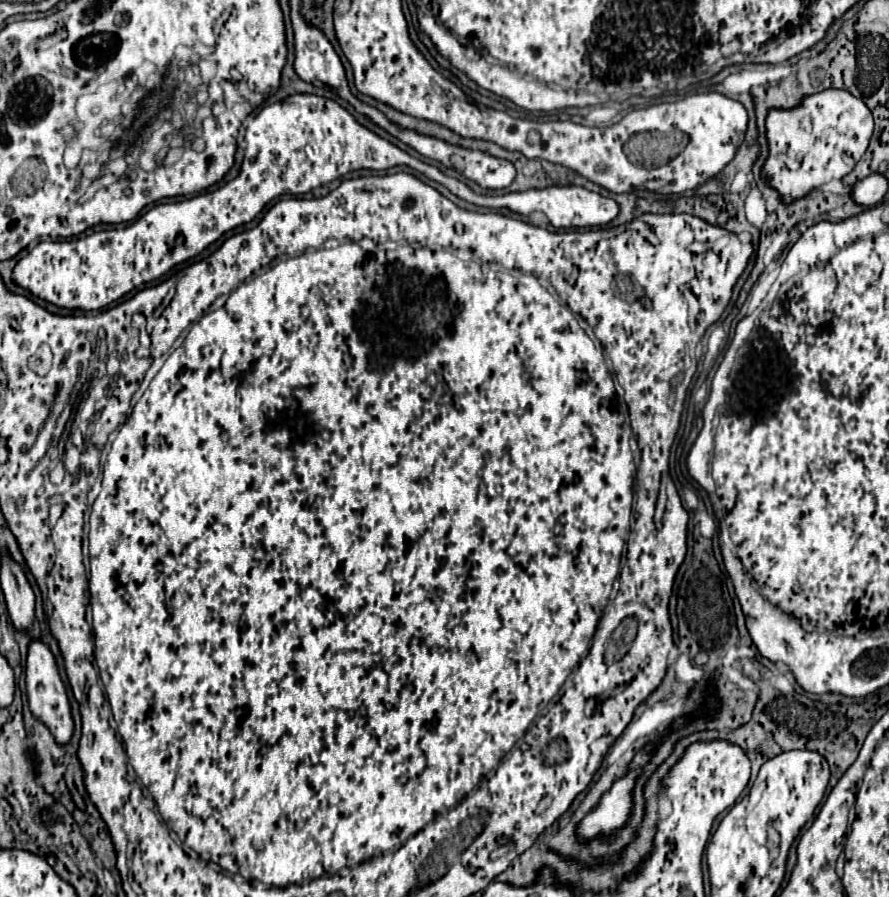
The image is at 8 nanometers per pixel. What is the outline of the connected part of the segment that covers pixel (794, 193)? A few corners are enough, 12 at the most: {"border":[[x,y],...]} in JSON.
{"border":[[847,90],[767,116],[763,178],[793,202],[863,158],[871,110]]}

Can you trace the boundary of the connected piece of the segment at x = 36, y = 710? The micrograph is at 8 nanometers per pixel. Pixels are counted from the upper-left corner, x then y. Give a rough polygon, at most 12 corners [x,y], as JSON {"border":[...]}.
{"border":[[29,646],[25,674],[33,716],[57,744],[73,736],[69,698],[51,650]]}

